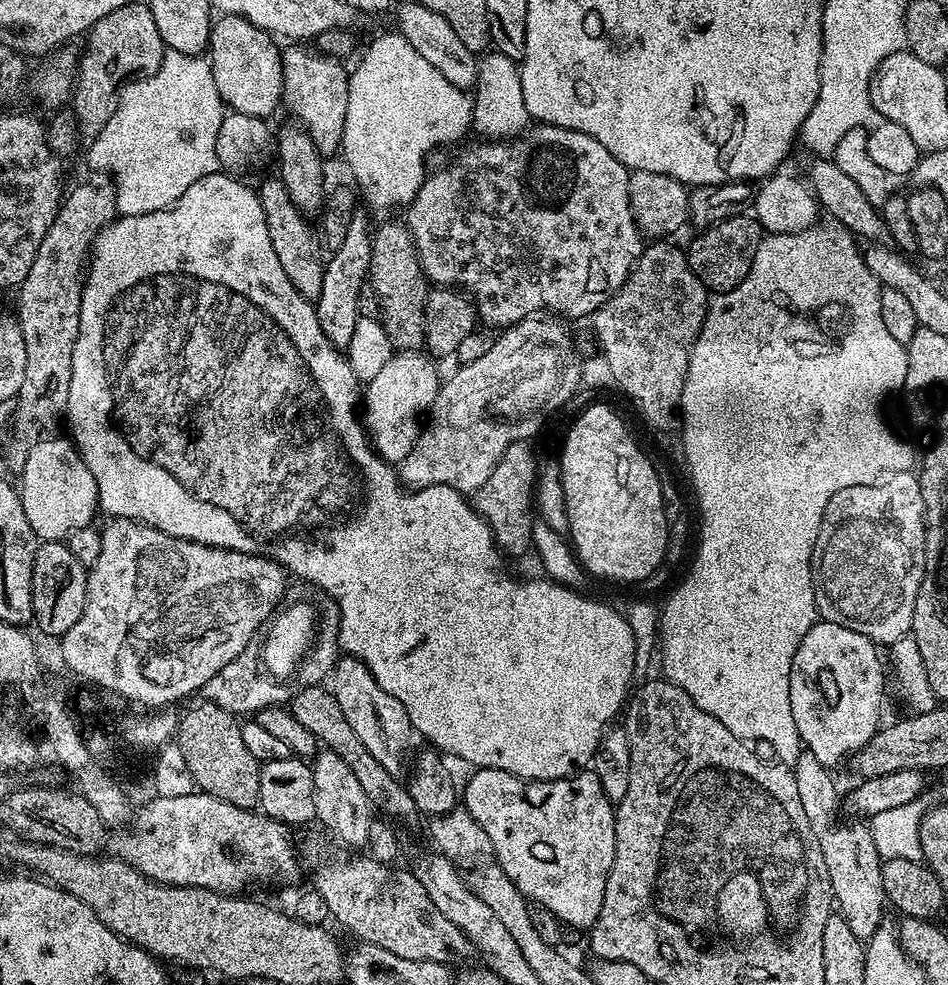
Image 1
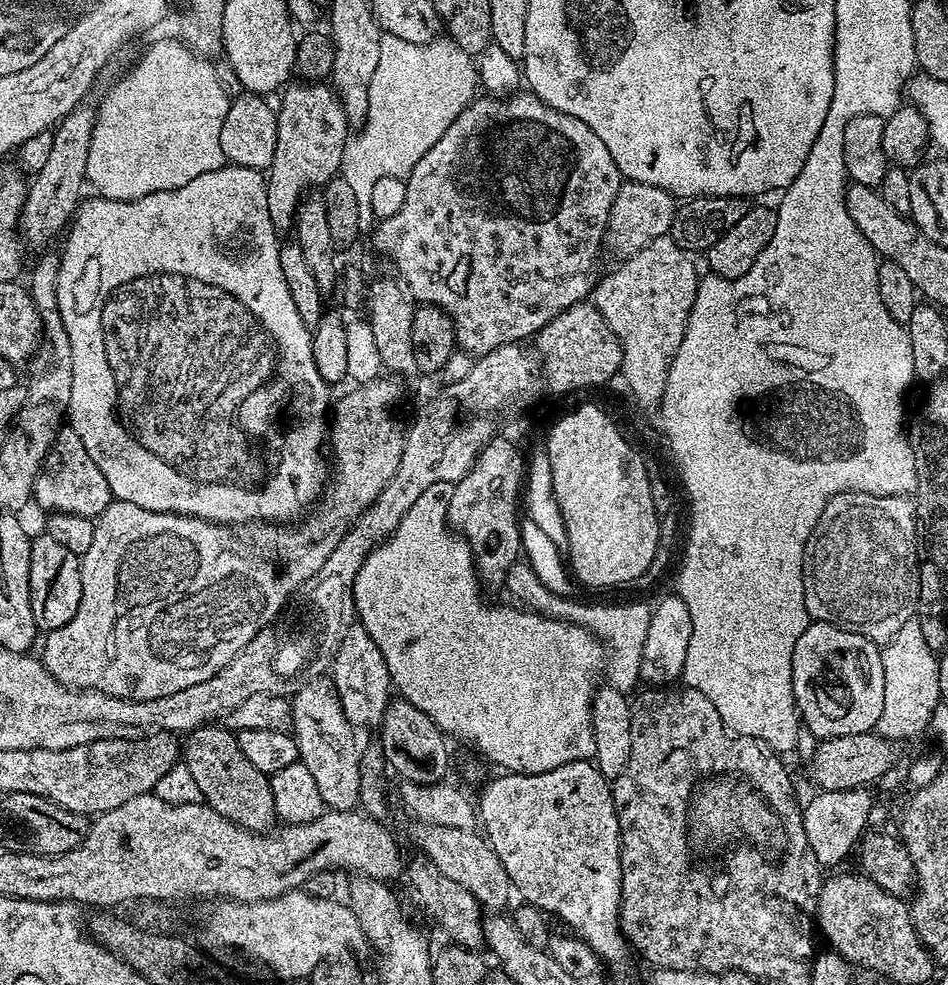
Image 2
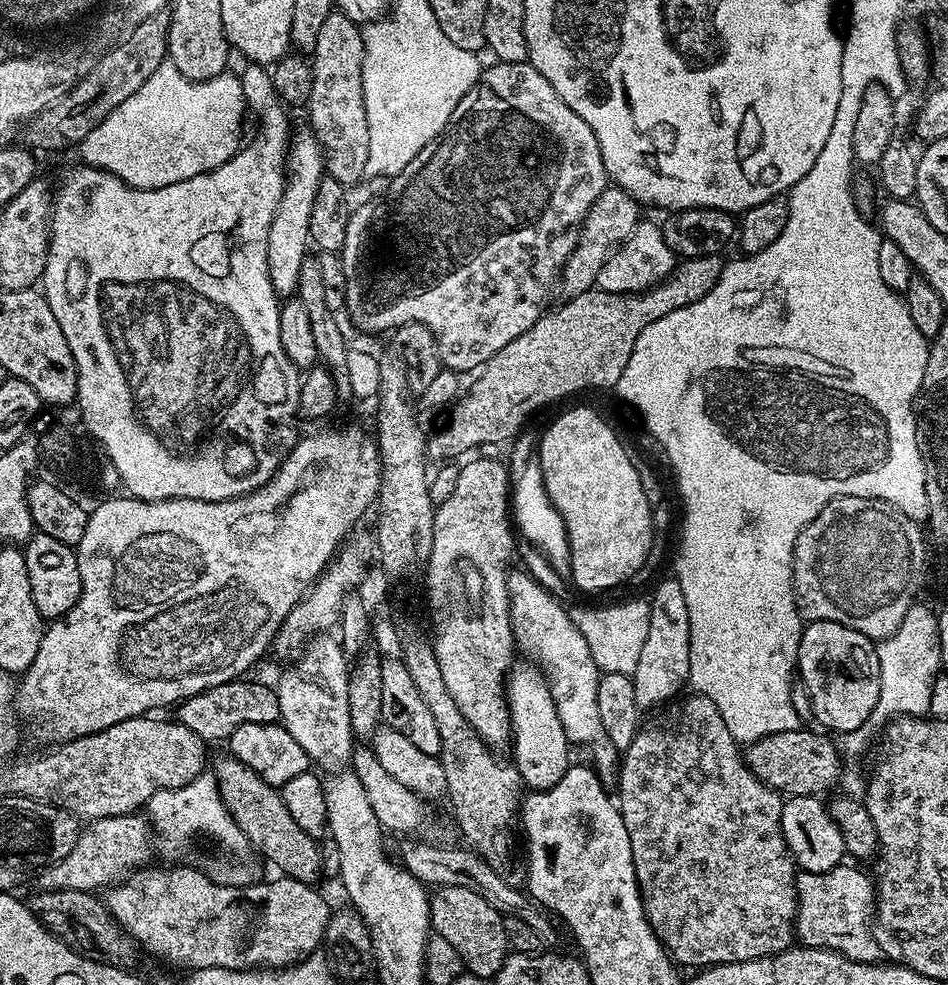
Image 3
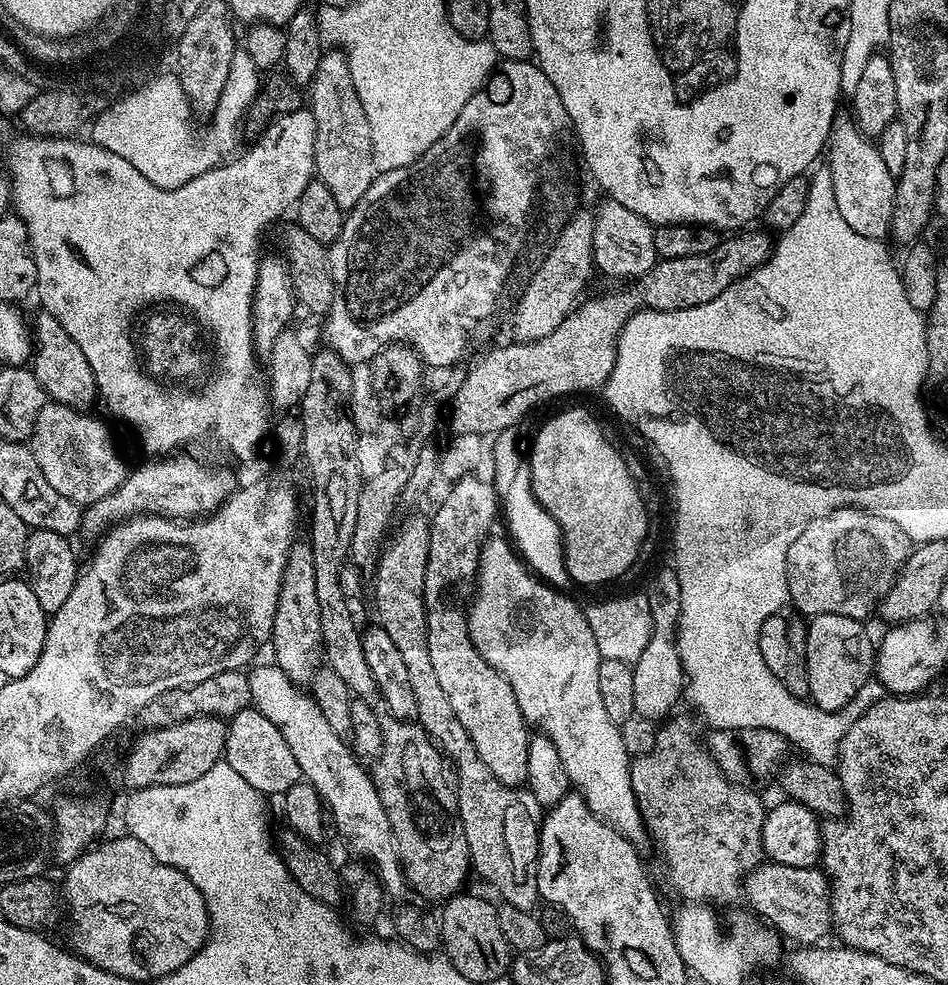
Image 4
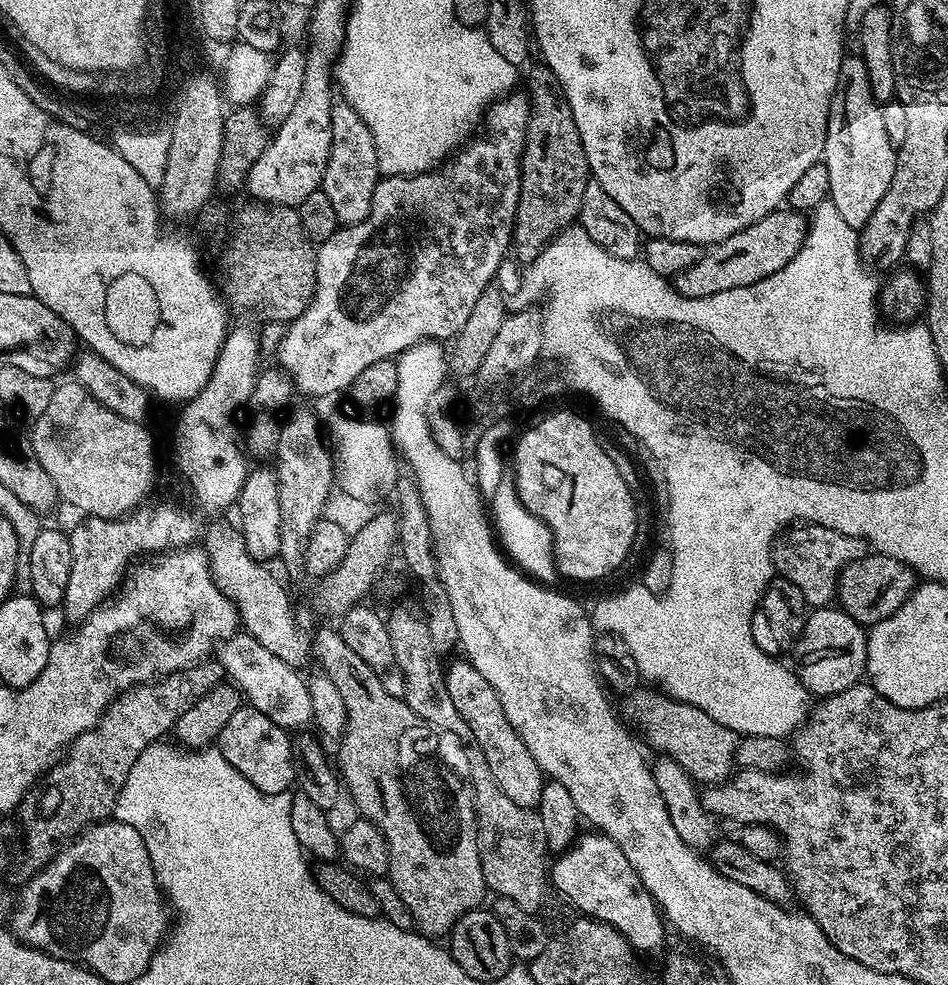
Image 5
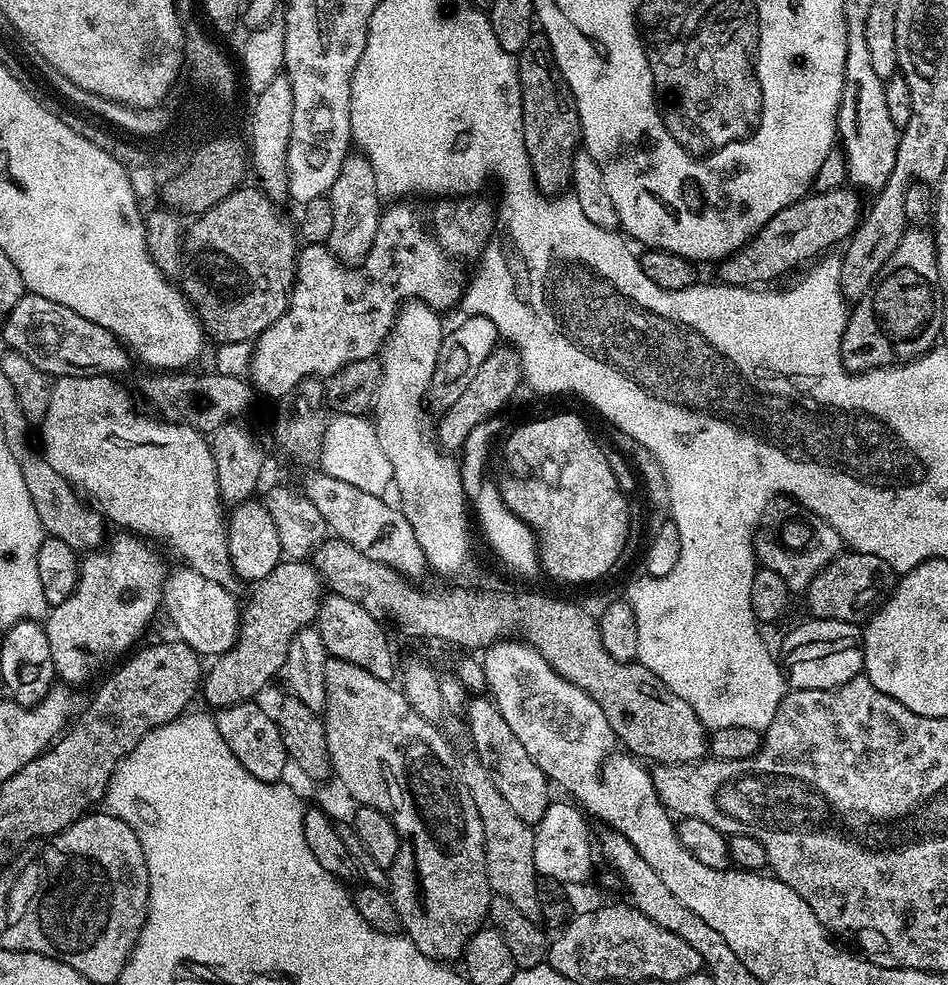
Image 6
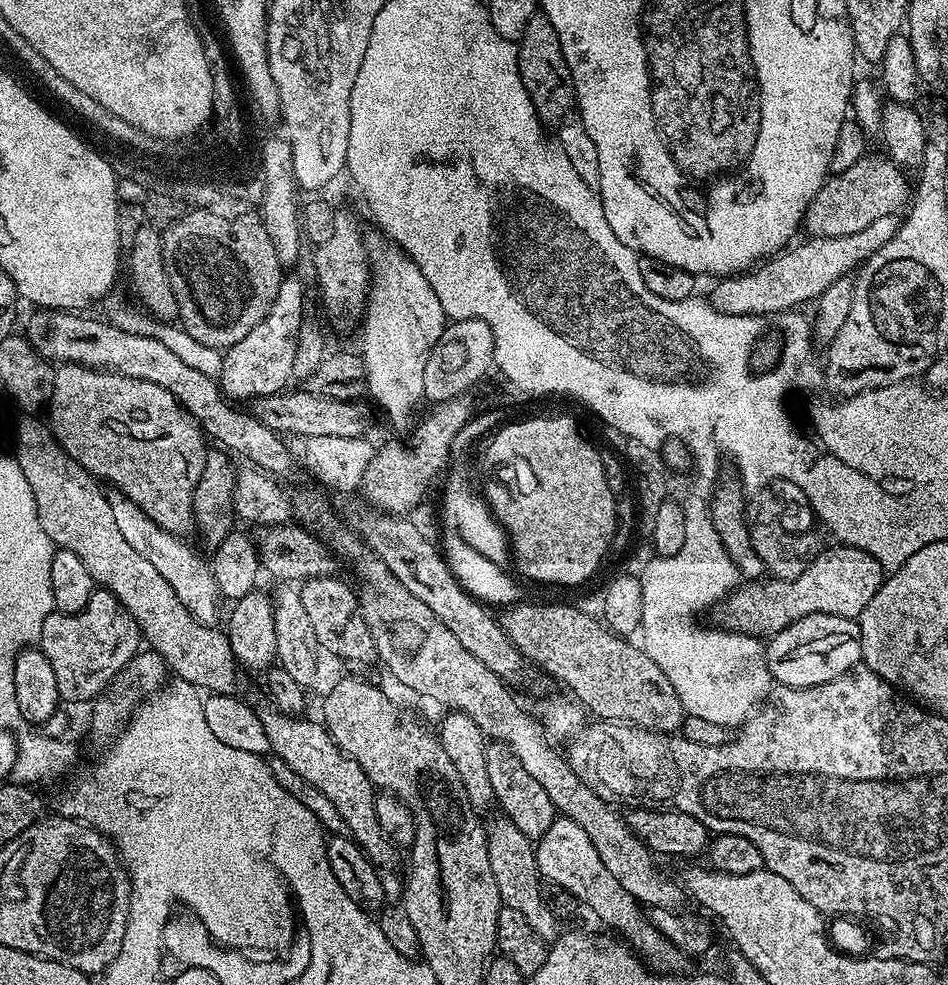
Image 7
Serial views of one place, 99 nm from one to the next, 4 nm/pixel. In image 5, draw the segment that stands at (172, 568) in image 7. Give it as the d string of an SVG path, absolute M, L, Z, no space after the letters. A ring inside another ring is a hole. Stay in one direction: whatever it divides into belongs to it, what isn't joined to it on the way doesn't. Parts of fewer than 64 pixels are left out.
M237 634L219 645L218 659L224 668L225 677L240 689L243 699L251 707L266 714L270 722L285 730L304 730L307 724L313 723L309 681L304 676L300 677L301 673L297 669L282 662L282 658L270 654L262 642L247 634Z

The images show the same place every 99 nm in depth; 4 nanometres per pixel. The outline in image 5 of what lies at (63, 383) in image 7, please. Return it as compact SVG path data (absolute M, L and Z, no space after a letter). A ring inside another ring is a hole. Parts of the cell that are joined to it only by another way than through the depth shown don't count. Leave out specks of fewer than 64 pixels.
M69 382L69 384L57 383L50 394L50 402L46 406L46 411L43 412L34 421L31 421L32 428L32 448L30 444L31 455L35 456L36 461L42 466L42 470L46 470L46 474L50 474L50 482L54 482L56 487L56 495L61 501L64 500L72 508L77 508L80 514L84 516L98 516L100 518L110 518L117 520L120 516L127 516L129 512L139 508L141 504L149 499L148 496L152 492L152 487L156 484L156 448L152 445L152 436L144 429L145 425L138 420L127 420L122 418L110 410L106 406L102 406L102 402L98 402L95 398L82 387L81 384ZM216 524L210 528L202 536L202 547L208 553L208 568L212 572L212 580L220 587L222 594L236 605L243 631L262 642L262 646L266 646L270 654L282 658L282 662L286 662L291 668L303 669L308 656L310 660L313 637L296 622L287 590L276 581L275 574L268 566L248 553L246 542L235 527L223 528Z

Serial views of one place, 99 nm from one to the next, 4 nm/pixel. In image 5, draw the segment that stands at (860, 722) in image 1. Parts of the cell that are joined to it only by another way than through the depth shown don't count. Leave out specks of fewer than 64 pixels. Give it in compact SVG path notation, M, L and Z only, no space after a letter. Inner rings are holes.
M836 606L817 608L805 619L804 628L794 649L800 659L800 680L816 698L836 696L842 690L861 683L868 666L868 638L865 629Z

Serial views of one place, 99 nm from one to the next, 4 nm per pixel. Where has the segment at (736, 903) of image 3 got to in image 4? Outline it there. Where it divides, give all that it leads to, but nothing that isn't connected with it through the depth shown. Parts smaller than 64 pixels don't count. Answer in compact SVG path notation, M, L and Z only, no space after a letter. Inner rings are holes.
M688 716L665 719L659 725L656 737L645 756L631 761L630 782L634 798L640 807L644 827L648 829L651 843L656 843L668 880L678 895L688 902L711 902L713 905L728 904L740 900L745 876L765 859L762 846L762 822L766 804L756 797L751 788L730 782L702 743L700 728Z

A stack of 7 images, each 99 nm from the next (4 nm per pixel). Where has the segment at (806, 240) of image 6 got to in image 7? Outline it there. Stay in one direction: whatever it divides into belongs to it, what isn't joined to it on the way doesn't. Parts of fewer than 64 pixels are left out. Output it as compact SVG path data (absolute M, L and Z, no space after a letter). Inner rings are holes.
M866 154L848 170L829 175L804 212L803 227L811 237L845 237L866 229L878 218L895 215L910 198L910 182L908 186L904 176L905 169L887 155Z

